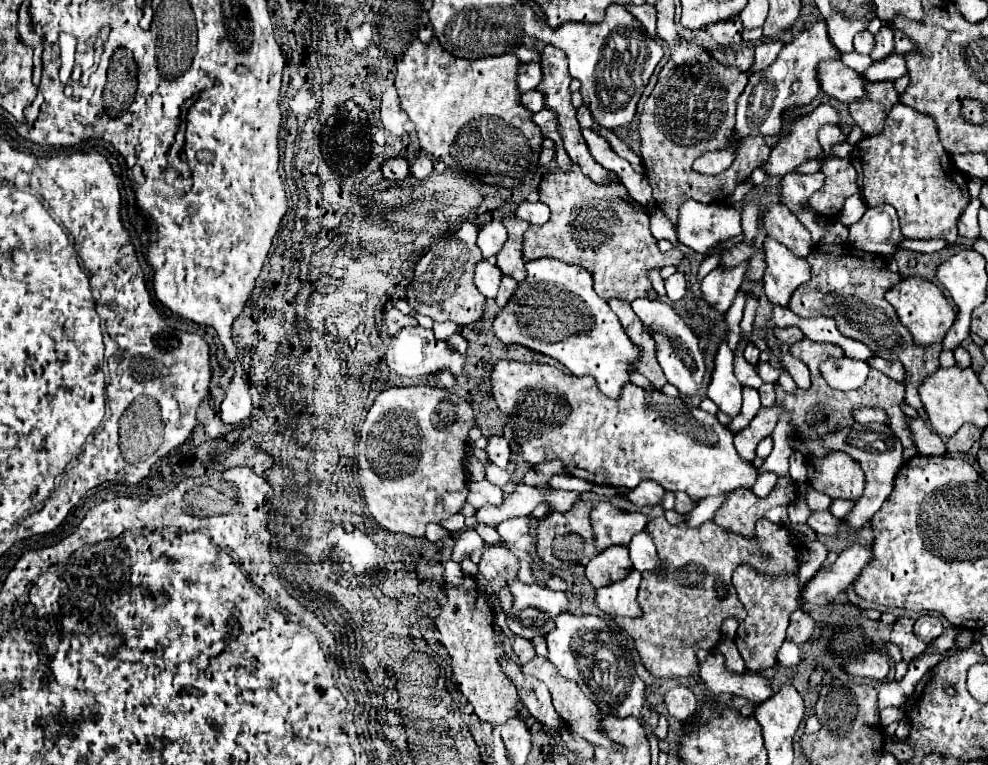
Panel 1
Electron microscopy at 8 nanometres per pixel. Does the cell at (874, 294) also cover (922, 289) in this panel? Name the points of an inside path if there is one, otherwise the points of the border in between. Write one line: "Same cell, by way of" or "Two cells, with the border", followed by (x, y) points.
Two cells, with the border (902, 277), (899, 284), (892, 286), (892, 289), (886, 292), (886, 300), (894, 307), (900, 322), (912, 333), (916, 344), (941, 343)

